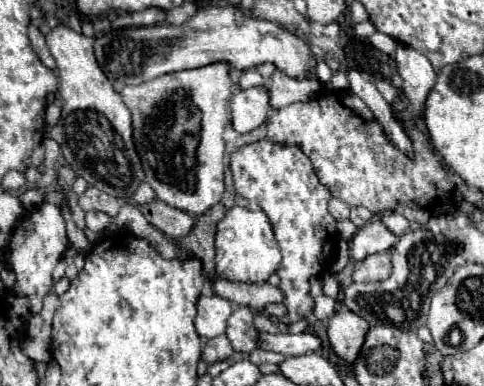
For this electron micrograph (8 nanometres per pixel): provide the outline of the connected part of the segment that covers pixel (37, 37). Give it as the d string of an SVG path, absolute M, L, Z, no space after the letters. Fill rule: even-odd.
M30 24L30 26L28 26L28 38L30 38L30 42L32 42L34 52L40 56L42 64L54 70L54 68L56 68L56 64L54 64L54 58L50 56L50 52L48 52L48 46L46 46L44 34L42 34L42 32L40 32L40 30L38 30L34 24Z

